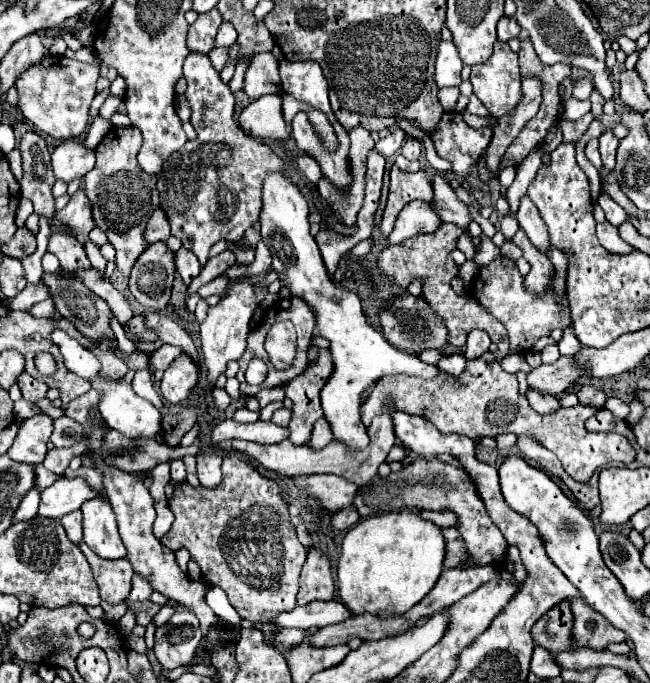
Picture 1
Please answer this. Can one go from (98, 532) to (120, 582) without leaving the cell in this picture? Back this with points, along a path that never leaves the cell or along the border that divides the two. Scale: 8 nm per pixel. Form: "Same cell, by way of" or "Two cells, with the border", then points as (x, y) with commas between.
Two cells, with the border (83, 541), (90, 547), (90, 550), (92, 550), (94, 554), (100, 556), (100, 558), (105, 558), (108, 560), (117, 560), (126, 557)

